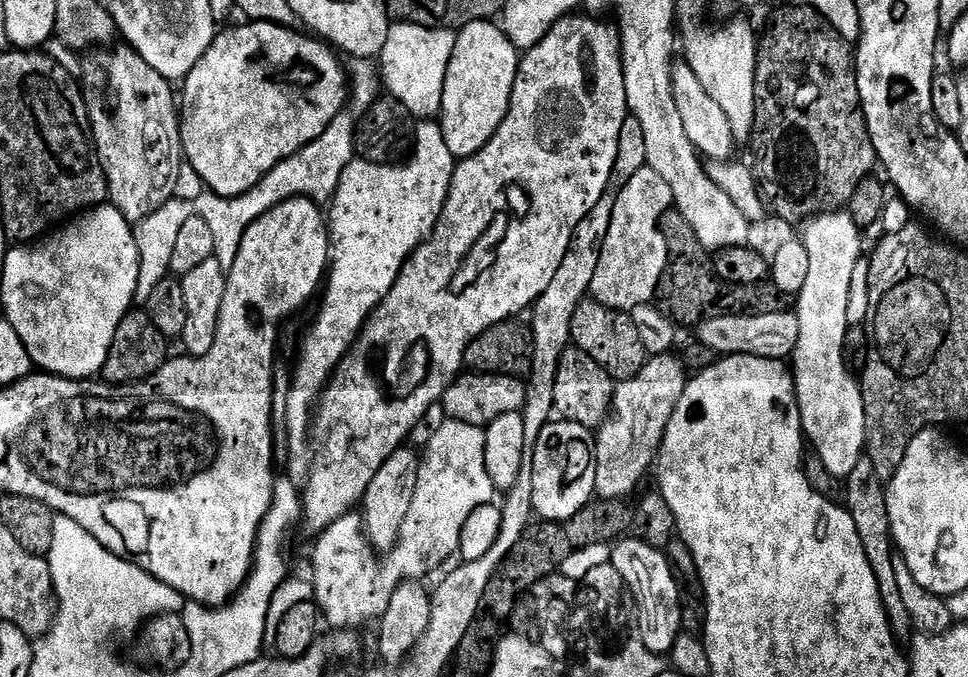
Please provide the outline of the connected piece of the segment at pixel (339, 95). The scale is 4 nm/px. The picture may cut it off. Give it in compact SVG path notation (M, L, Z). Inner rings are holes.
M254 20L243 23L237 28L230 29L229 32L217 31L214 42L206 50L206 54L202 54L202 58L198 58L198 66L194 66L194 70L190 70L190 74L182 81L184 96L182 92L182 107L178 112L183 159L190 166L194 166L194 170L198 170L204 187L209 193L225 198L241 196L243 192L250 191L270 169L278 166L294 153L302 151L310 142L314 142L314 138L321 136L326 130L326 126L330 126L330 122L334 122L336 115L345 111L350 100L350 77L345 65L342 60L340 64L339 58L341 59L341 57L325 41L315 35L305 34L295 27L284 27L280 24L272 24L270 21Z

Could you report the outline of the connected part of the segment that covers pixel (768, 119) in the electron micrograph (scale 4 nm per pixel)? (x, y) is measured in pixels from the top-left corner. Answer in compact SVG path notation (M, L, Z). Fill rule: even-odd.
M795 2L789 3L789 8L780 8L776 12L776 17L772 20L772 25L768 28L768 33L763 33L762 39L758 44L756 53L756 123L754 131L750 137L751 143L756 143L756 148L760 151L760 165L755 165L757 181L762 189L762 195L767 207L776 216L781 216L790 223L799 225L807 222L814 216L826 212L835 212L848 206L851 196L864 179L871 177L877 167L876 151L872 145L872 139L868 133L868 123L864 121L864 111L860 109L860 95L858 94L858 82L856 81L856 57L854 48L849 41L842 38L822 14L818 14L813 8L798 6Z

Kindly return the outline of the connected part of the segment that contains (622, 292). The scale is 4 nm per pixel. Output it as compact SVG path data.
M644 167L622 186L614 202L610 228L602 242L591 299L615 312L629 314L638 306L655 301L656 287L668 265L666 238L660 229L660 220L672 207L672 191L658 170Z

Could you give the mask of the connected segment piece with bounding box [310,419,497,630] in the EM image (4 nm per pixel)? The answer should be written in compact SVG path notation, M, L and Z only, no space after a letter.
M447 419L445 424L439 427L438 434L435 434L434 438L427 444L427 447L423 449L420 469L418 470L418 486L414 490L414 502L410 502L410 514L406 514L406 518L402 522L400 536L397 537L396 543L392 545L387 555L381 559L385 560L381 562L380 569L378 569L377 572L375 566L372 565L372 556L374 557L374 552L369 545L368 537L365 536L362 531L362 516L359 511L353 510L347 512L345 516L335 520L329 528L325 528L323 532L315 537L316 549L312 552L312 575L310 575L310 581L315 592L314 603L317 609L322 613L323 623L325 625L329 624L329 629L332 630L350 630L356 626L354 624L362 624L366 620L372 619L372 621L375 621L377 617L384 613L386 606L390 602L390 598L394 594L394 590L400 584L419 581L421 578L424 578L420 576L427 574L428 568L434 567L435 564L442 563L447 556L455 557L457 553L459 553L460 535L462 534L462 526L466 526L466 518L470 518L470 514L474 514L474 510L478 510L478 506L493 503L496 495L497 490L490 482L490 474L486 474L486 434L484 433L484 428L478 424L467 424L466 422Z

